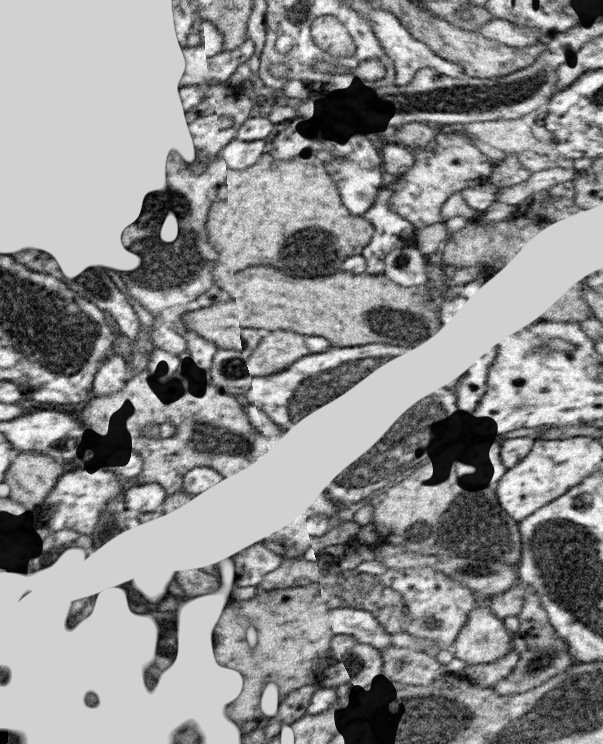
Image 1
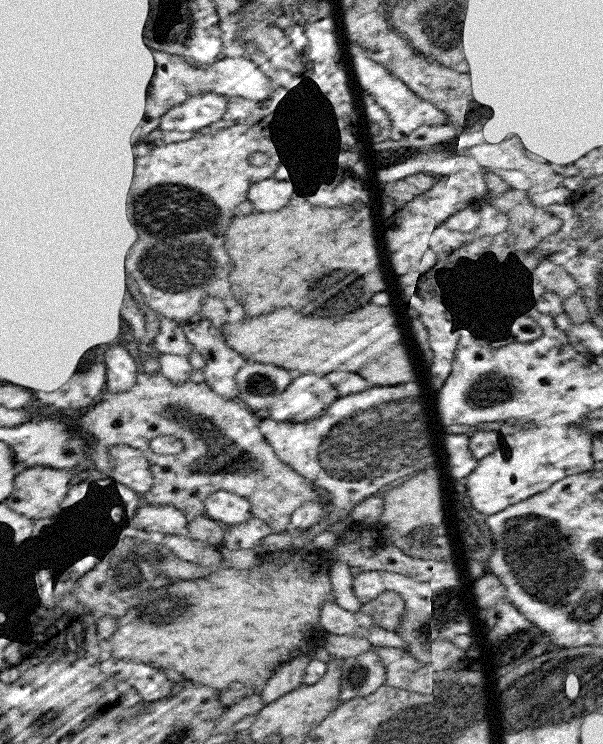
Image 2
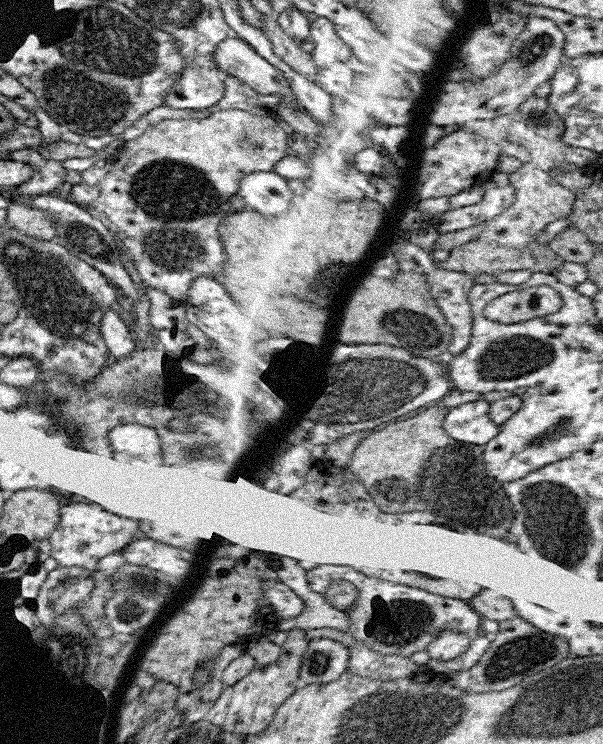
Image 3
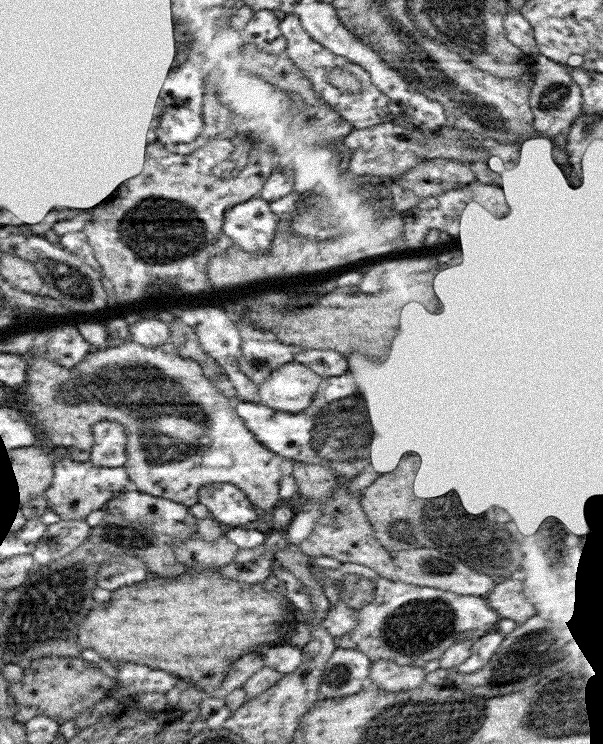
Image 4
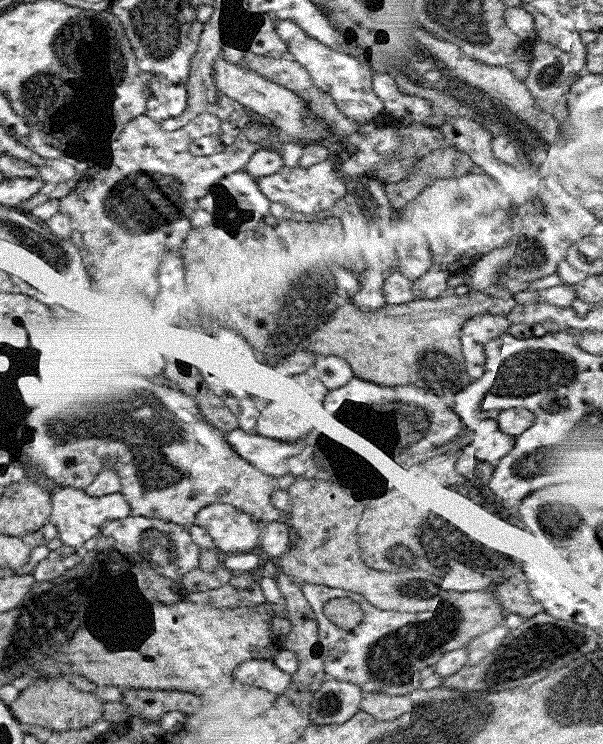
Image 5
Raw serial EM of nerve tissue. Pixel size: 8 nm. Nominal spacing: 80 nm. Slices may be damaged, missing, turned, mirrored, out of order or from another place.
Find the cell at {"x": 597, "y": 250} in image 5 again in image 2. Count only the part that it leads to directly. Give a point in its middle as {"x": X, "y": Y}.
{"x": 550, "y": 275}

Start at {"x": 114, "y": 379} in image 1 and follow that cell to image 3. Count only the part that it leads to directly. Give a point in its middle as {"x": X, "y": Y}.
{"x": 111, "y": 328}

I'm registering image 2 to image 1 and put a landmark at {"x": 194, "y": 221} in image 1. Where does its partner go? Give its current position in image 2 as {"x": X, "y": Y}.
{"x": 219, "y": 228}

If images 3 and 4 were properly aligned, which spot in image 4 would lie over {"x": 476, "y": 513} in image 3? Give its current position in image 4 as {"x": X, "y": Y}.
{"x": 480, "y": 551}

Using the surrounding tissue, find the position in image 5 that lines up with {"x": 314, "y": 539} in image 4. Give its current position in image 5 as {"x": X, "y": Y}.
{"x": 311, "y": 562}

